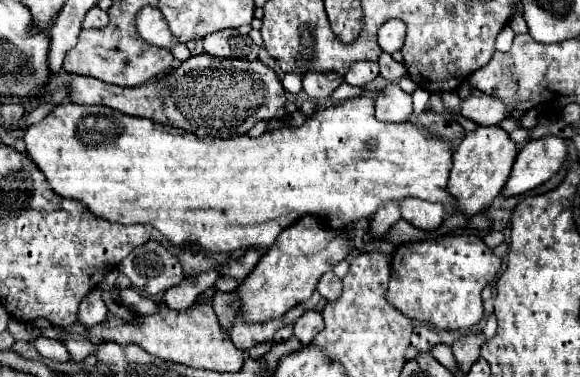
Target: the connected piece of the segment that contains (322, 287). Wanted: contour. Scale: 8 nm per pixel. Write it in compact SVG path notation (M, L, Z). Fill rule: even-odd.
M328 271L328 273L320 279L316 291L318 291L326 301L332 303L332 301L336 301L336 299L342 295L342 281L340 281L332 271Z

